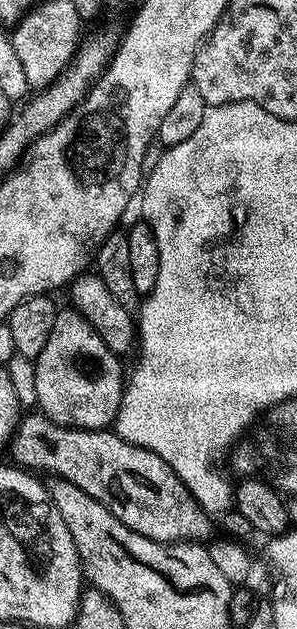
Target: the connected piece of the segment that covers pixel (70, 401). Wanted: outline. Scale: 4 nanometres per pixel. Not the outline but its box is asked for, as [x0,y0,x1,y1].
[34,308,126,430]

